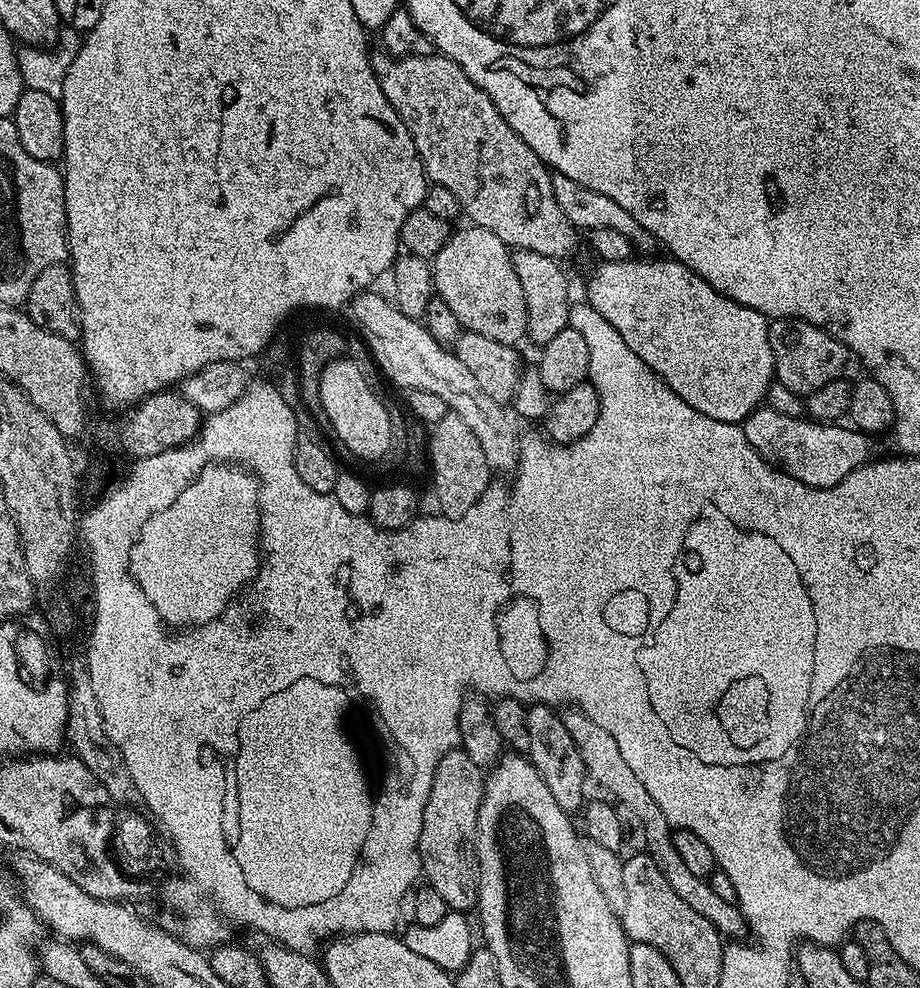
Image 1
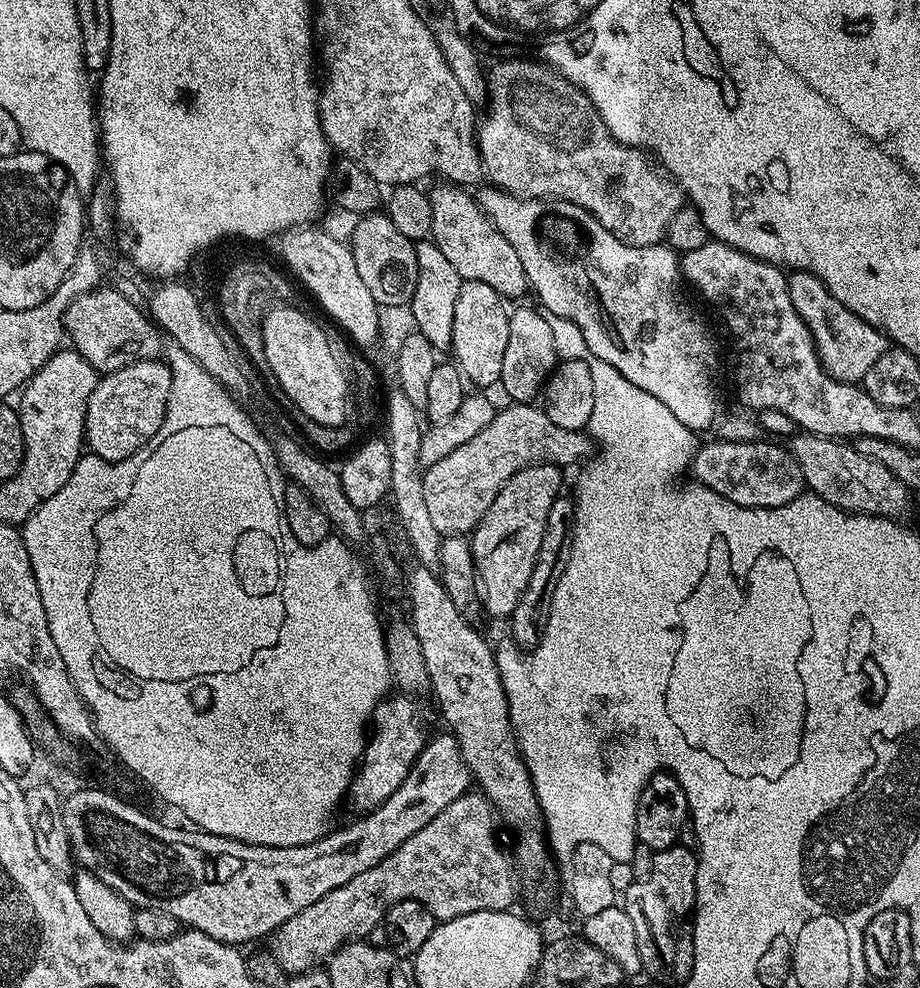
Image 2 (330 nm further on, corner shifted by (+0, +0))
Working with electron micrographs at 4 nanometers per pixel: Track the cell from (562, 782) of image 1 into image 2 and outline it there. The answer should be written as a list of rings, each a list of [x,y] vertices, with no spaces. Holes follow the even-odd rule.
[[[568,494],[560,495],[554,502],[554,506],[550,506],[550,518],[546,518],[546,530],[542,534],[542,546],[538,546],[538,558],[534,562],[530,582],[526,582],[526,590],[522,590],[522,598],[518,598],[518,606],[514,606],[510,617],[510,623],[512,623],[511,643],[519,644],[525,650],[535,648],[546,630],[548,611],[557,591],[556,587],[566,570],[566,562],[570,558],[575,521],[575,499]]]

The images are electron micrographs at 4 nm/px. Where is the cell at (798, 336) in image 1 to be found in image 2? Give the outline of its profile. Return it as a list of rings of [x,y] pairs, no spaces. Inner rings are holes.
[[[793,271],[788,276],[788,289],[790,302],[794,302],[794,310],[798,310],[798,318],[806,322],[816,347],[818,358],[824,369],[836,380],[847,384],[860,384],[864,379],[866,370],[882,358],[882,354],[890,347],[887,336],[870,326],[870,322],[862,322],[854,310],[846,310],[830,290],[814,274],[809,272]]]

